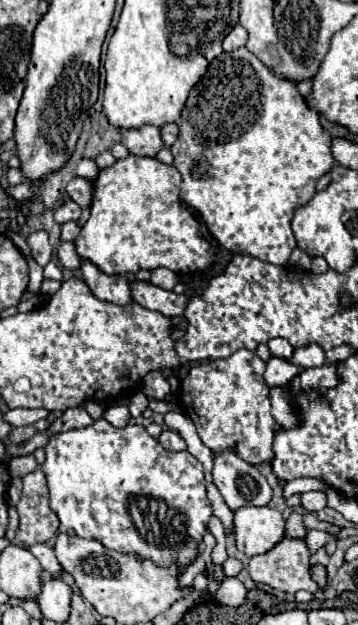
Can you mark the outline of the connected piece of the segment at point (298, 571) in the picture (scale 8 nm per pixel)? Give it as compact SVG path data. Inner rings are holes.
M284 538L262 556L252 556L248 574L254 582L268 584L282 592L316 592L318 584L310 576L310 552L304 540Z

